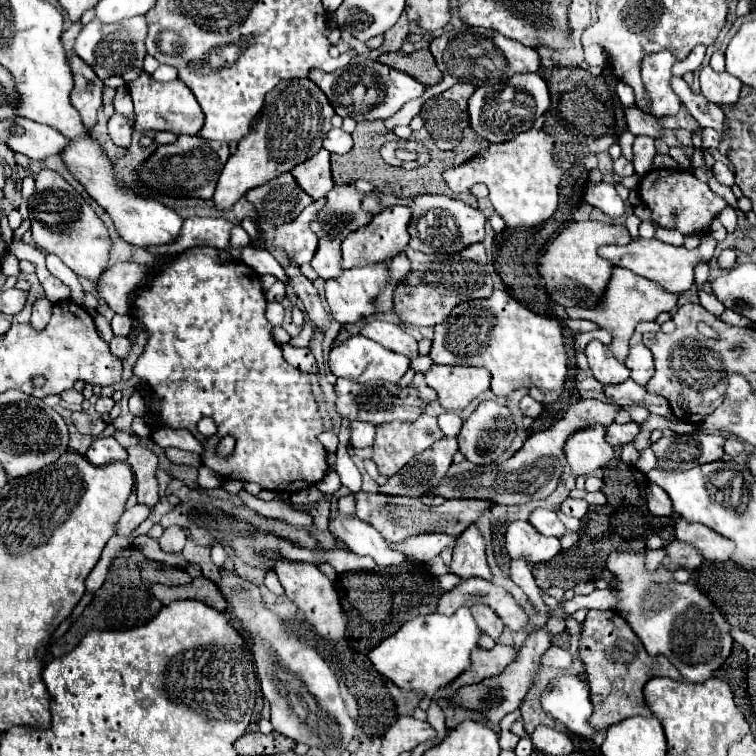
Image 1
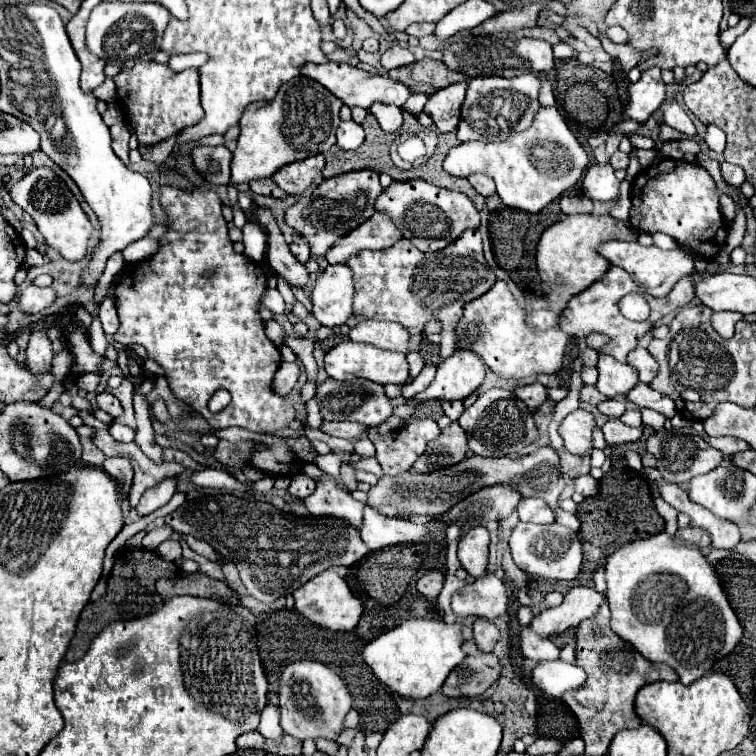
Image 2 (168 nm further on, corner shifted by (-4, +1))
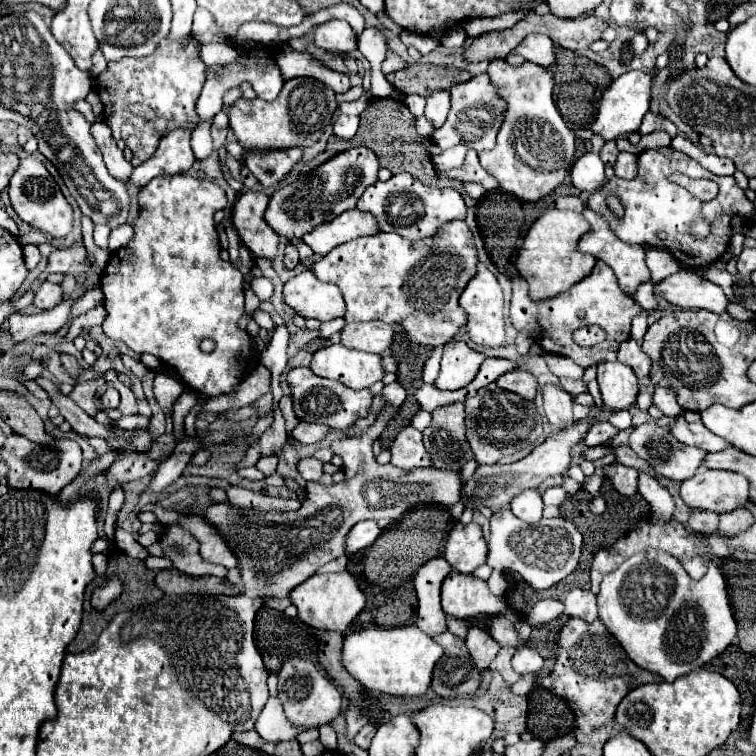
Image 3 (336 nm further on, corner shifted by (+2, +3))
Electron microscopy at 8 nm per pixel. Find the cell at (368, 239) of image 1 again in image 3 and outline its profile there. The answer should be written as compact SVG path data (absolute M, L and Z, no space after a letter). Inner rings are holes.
M346 211L342 215L338 215L334 221L324 223L320 227L316 227L316 231L304 235L304 243L316 253L316 255L328 255L334 247L358 239L358 237L370 237L370 235L378 235L380 227L376 223L376 217L372 213L366 211Z

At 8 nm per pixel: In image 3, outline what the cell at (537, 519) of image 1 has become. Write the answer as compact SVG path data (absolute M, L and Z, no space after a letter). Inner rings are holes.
M522 491L520 495L516 495L514 499L512 499L512 503L510 503L510 509L512 509L512 513L518 517L518 519L522 519L522 521L526 521L528 525L536 525L540 519L542 519L542 507L544 507L544 503L542 503L542 497L536 493L536 491Z

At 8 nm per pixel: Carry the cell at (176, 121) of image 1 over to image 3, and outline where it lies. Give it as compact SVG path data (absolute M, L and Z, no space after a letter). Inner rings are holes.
M194 37L178 43L164 39L152 55L110 61L108 69L96 77L94 89L104 103L106 123L110 125L114 139L122 139L134 153L134 167L154 155L166 133L176 127L194 129L192 125L198 123L196 99L206 79L206 65L200 61L196 47L198 41Z

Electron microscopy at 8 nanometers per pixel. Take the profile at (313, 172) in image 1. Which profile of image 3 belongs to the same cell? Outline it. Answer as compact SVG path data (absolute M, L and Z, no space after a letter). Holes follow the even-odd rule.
M292 147L282 151L254 151L254 153L248 151L246 165L264 187L278 187L278 183L300 161L302 161L302 149Z

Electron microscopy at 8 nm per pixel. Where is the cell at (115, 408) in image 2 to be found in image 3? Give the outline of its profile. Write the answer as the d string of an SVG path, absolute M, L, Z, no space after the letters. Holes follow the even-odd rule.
M108 387L102 395L100 395L100 401L104 407L110 407L110 409L116 409L118 407L118 391Z

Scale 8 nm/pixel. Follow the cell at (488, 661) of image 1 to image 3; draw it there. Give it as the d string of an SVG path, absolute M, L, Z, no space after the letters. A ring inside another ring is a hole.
M446 631L436 635L434 641L444 647L444 657L436 663L432 689L440 697L474 695L482 683L482 671L472 665L464 639Z

